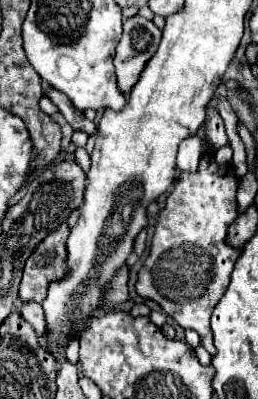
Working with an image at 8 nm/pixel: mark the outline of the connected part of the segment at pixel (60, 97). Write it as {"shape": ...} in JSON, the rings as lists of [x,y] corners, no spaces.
{"shape":[[[50,86],[50,88],[44,92],[44,96],[48,96],[48,98],[58,106],[60,114],[66,118],[66,122],[68,122],[74,130],[84,130],[86,134],[94,134],[94,132],[96,132],[96,124],[94,124],[92,120],[88,120],[88,118],[84,116],[84,112],[80,112],[78,108],[74,108],[74,106],[70,104],[68,96],[64,96],[64,92],[58,92],[56,88]]]}

